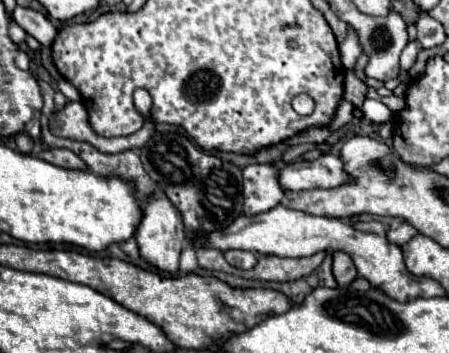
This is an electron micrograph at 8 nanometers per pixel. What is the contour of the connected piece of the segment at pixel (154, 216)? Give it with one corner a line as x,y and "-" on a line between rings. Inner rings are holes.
158,193
156,197
152,197
144,205
144,217
142,217
142,223
136,231
136,243
138,243
140,255
150,265
154,265
154,267
158,267
160,271
166,271
166,273
178,271
178,259
180,259
180,253
186,245
186,231
184,231
182,217
178,215
178,211
174,211
174,205
166,199
166,195

